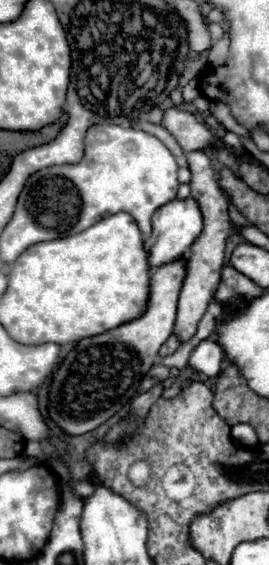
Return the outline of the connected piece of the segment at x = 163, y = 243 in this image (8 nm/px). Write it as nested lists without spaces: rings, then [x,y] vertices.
[[[190,196],[190,198],[174,198],[170,200],[168,204],[160,206],[156,210],[156,214],[152,216],[152,236],[146,240],[144,248],[148,250],[148,256],[150,256],[150,266],[156,268],[156,266],[162,266],[166,262],[172,262],[180,256],[184,256],[190,246],[194,244],[194,240],[198,238],[198,234],[202,232],[202,212],[200,212],[200,206],[196,204],[196,200]]]

